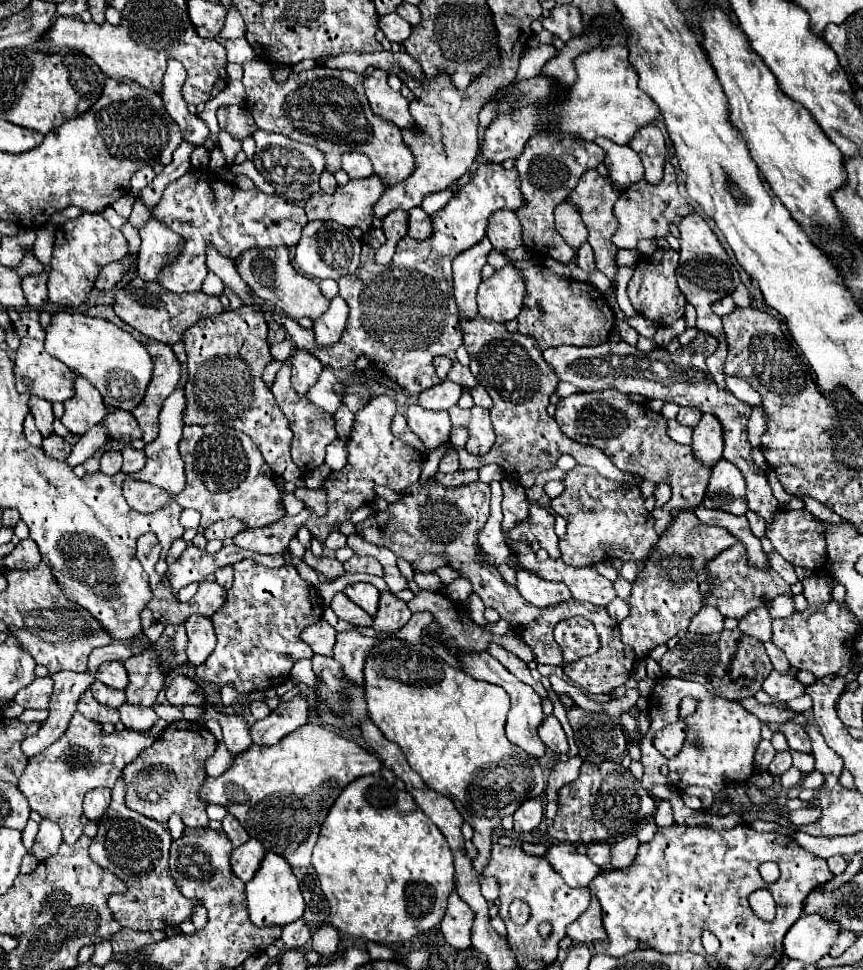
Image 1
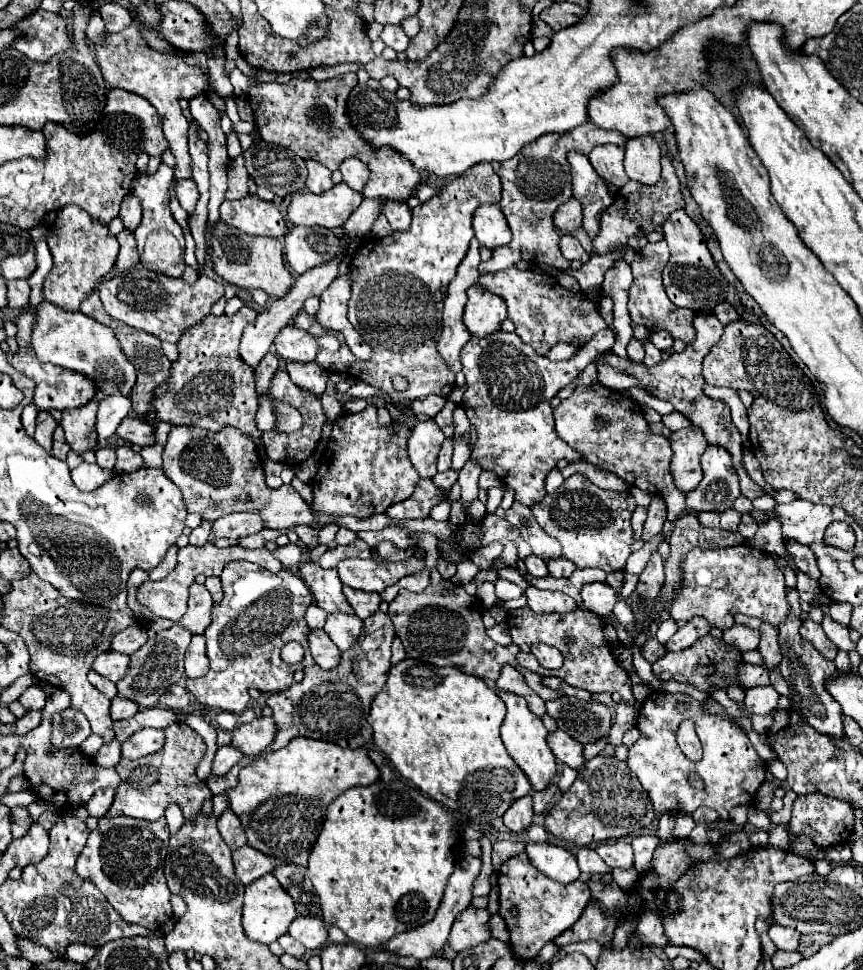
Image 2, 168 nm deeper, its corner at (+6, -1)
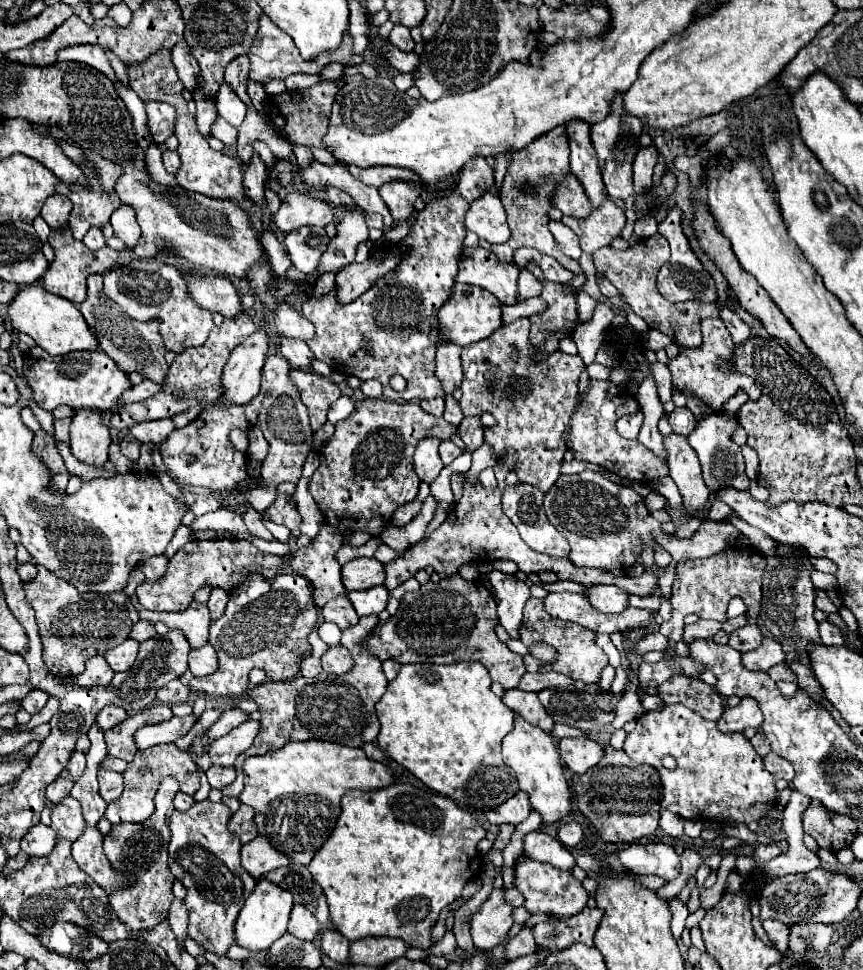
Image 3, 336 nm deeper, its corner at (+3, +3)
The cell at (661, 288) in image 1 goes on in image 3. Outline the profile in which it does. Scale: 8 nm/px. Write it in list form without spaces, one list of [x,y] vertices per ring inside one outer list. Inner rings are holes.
[[[653,234],[649,238],[639,240],[637,244],[629,246],[627,250],[613,250],[611,246],[605,246],[593,254],[593,262],[595,262],[597,272],[601,272],[625,296],[631,310],[639,318],[643,318],[649,324],[649,328],[661,330],[663,334],[671,336],[681,346],[699,348],[703,342],[699,322],[701,322],[701,318],[707,318],[707,316],[719,316],[719,308],[717,308],[717,302],[703,304],[699,300],[671,304],[659,294],[659,290],[655,286],[655,278],[657,278],[657,272],[663,266],[663,262],[667,262],[669,254],[671,252],[669,252],[667,240],[661,234]]]

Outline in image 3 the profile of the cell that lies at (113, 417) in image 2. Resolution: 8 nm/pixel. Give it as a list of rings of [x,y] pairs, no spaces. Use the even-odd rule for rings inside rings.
[[[143,380],[141,384],[129,388],[125,394],[123,394],[123,404],[131,404],[131,402],[141,402],[141,400],[147,400],[149,396],[155,396],[157,392],[161,392],[163,384],[155,384],[151,380]]]

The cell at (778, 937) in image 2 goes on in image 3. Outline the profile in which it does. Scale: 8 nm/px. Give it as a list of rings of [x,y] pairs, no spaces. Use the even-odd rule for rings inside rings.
[[[765,920],[763,926],[765,926],[765,932],[767,932],[769,940],[773,942],[773,946],[779,952],[785,952],[787,950],[787,940],[789,940],[789,928],[783,922],[775,922],[775,920]]]

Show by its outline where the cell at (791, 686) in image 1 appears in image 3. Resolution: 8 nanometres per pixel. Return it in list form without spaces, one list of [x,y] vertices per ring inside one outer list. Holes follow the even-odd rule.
[[[743,698],[735,708],[727,708],[723,718],[717,720],[721,732],[743,732],[745,728],[757,728],[763,722],[763,714],[753,698]]]

